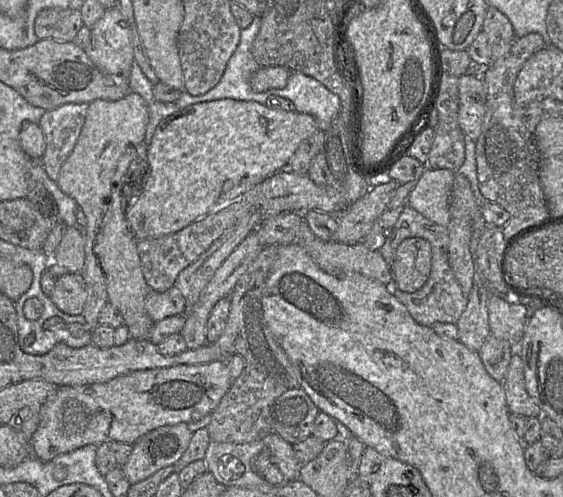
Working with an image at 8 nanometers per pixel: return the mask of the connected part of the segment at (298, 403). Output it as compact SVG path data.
M302 388L287 390L271 407L271 431L288 443L296 444L312 436L319 412Z

